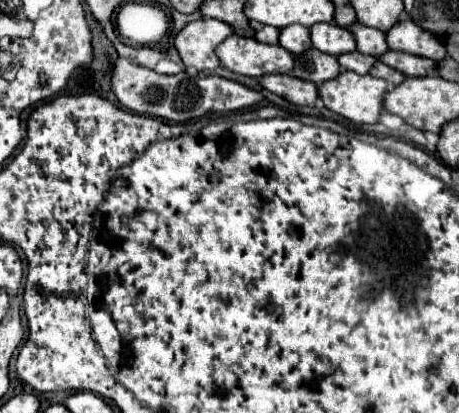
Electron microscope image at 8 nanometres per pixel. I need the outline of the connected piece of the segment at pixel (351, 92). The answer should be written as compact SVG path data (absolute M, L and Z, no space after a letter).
M350 70L340 72L340 76L324 82L318 88L324 106L330 108L332 112L352 120L354 124L374 124L374 122L380 120L380 116L384 112L384 94L386 94L386 90L388 90L388 82L386 80L374 78L370 74L360 76L360 74L350 72Z

